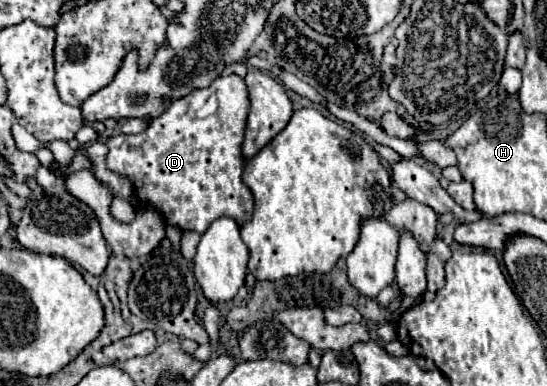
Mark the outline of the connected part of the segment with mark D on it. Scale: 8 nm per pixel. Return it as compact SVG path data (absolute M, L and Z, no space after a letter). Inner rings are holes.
M237 74L221 76L211 84L211 88L203 88L199 92L191 92L187 100L175 100L159 120L153 120L141 134L135 136L113 136L107 140L109 154L107 154L107 166L113 172L129 176L133 182L137 198L157 212L163 214L163 218L169 224L179 226L181 230L195 230L203 234L209 224L219 216L233 218L239 226L243 226L247 220L251 220L253 212L253 194L243 184L241 174L245 166L245 158L241 152L243 142L243 130L249 114L249 90L245 84L245 78ZM209 100L215 100L215 108L209 108Z

